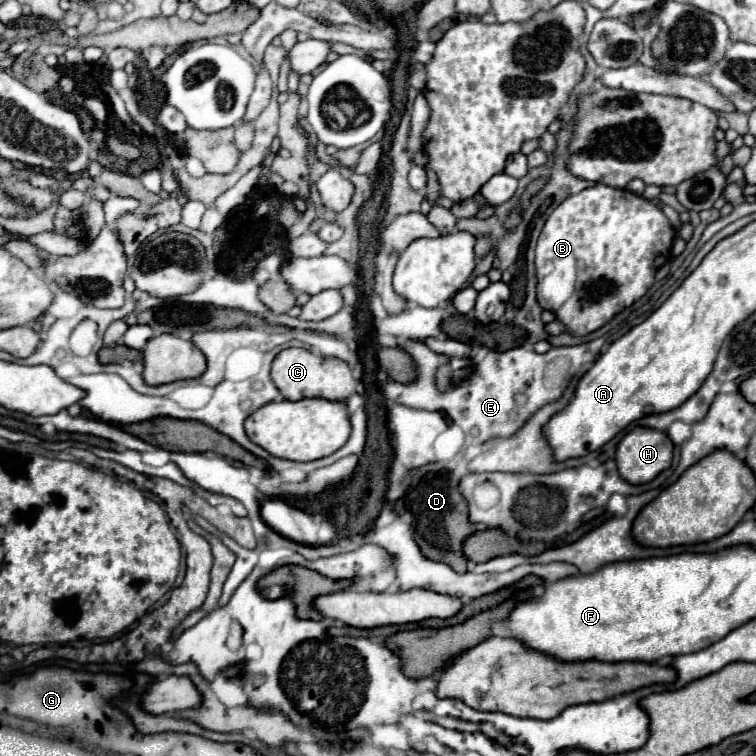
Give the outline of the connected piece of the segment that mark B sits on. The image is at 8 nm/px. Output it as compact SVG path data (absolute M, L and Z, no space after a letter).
M594 185L584 189L576 195L564 199L546 219L544 229L538 237L536 245L536 299L542 309L548 309L556 315L560 323L564 323L566 331L584 337L608 321L614 315L628 309L632 303L642 299L646 291L654 283L656 271L668 261L676 231L670 225L668 217L650 203L648 199L628 191L628 189L614 189L608 185Z

